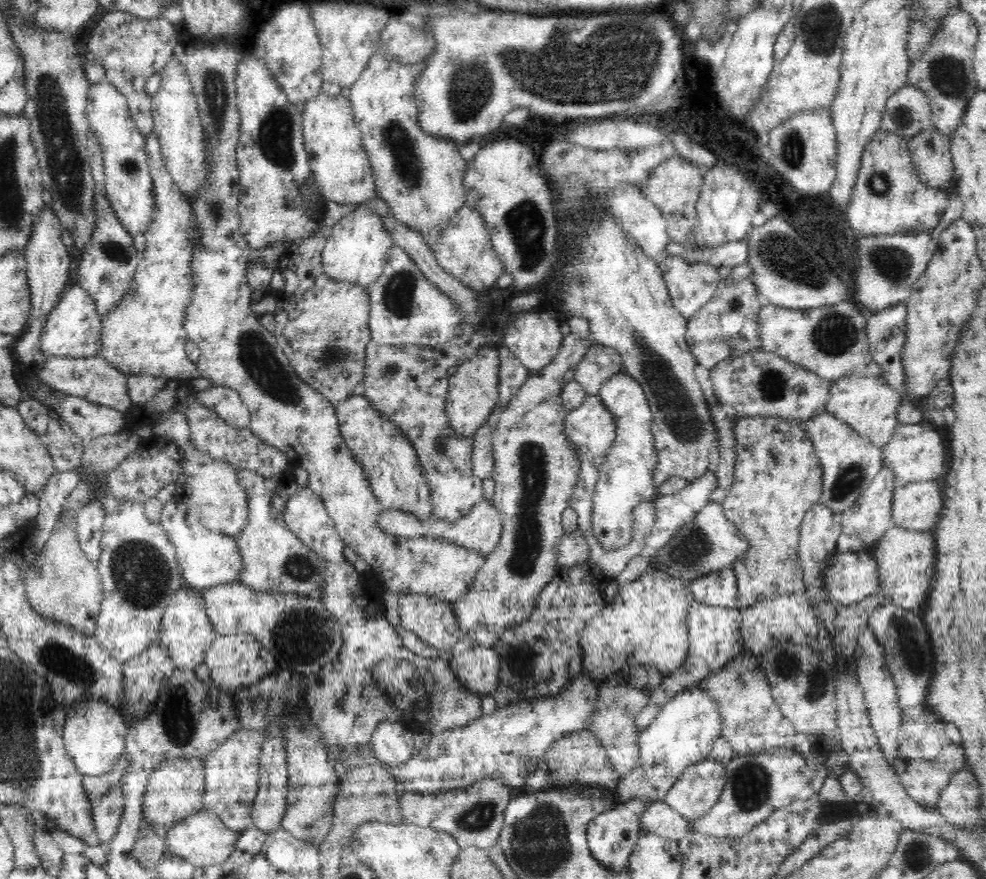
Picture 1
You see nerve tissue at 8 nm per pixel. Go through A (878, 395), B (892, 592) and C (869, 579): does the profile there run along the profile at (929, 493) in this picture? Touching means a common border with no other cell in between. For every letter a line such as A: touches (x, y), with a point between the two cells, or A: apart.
A: apart
B: touches (913, 530)
C: apart

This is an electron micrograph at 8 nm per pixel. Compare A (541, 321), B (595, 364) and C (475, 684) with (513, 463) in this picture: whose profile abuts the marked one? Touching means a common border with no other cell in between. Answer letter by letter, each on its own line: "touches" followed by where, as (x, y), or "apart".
A: touches (552, 359)
B: touches (581, 359)
C: touches (482, 645)

